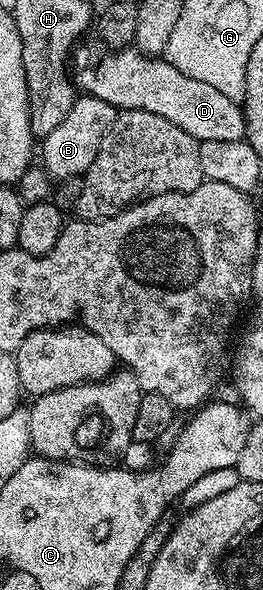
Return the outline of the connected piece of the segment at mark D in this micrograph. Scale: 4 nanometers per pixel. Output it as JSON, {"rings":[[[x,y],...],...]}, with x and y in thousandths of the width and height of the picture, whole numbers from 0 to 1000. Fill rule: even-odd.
{"rings":[[[513,80],[407,88],[281,124],[293,153],[418,175],[449,188],[551,185],[570,188],[570,195],[616,195],[616,202],[677,208],[707,229],[753,241],[932,237],[924,183],[844,161],[844,154],[798,147],[798,141],[722,134],[722,127],[692,127],[692,120],[677,120],[677,114],[650,110],[620,95],[540,90]]]}

